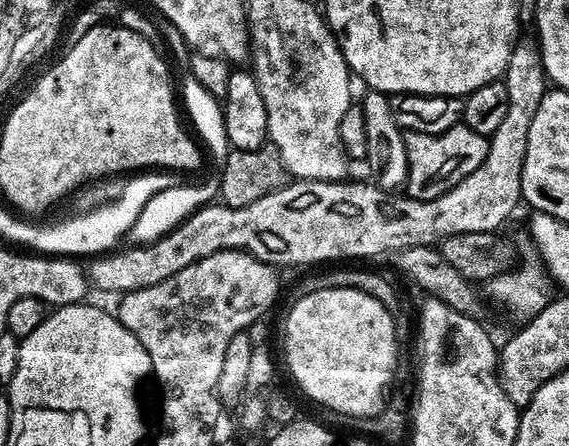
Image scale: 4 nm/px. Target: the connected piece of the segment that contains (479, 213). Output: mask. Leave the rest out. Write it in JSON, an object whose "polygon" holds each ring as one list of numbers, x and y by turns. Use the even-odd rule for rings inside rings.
{"polygon":[[522,38,513,46,511,57,507,61,507,69,503,76,503,82,507,85,507,113,503,117,503,121,499,124,499,129,495,129,495,133,489,139,489,148,487,149,487,157,483,157,483,165,479,165,479,169,475,169,475,173,471,173,467,177,463,177,463,181,459,181,450,191,445,191,442,195,437,195,434,199,411,199,404,194,397,193,392,197,387,197,386,192,372,182,366,183,349,183,350,181,311,181,303,179,300,181,286,182,285,186,279,188,275,193,267,193,267,197,259,197,259,201,251,201,251,205,243,205,242,207,227,207,224,205,206,205,198,208,193,215,187,216,172,232,163,236,161,239,155,240,153,243,148,243,145,246,126,246,126,251,121,249,114,250,112,253,102,254,100,257,92,260,93,264,88,264,87,278,94,288,98,287,101,291,117,291,116,293,124,293,126,291,134,291,135,289,143,289,147,285,155,285,159,281,163,281,167,277,171,277,171,273,179,273,179,269,187,269,187,265,191,265,195,261,199,261,203,257,211,257,211,253,219,253,220,251,245,251,249,255,254,255,259,261,264,263,272,263,278,269,284,267,297,267,300,263,321,263,317,265,325,265,328,259,337,259,333,261,365,261,361,259,369,259,372,255,385,255,405,251,409,247,433,247,439,245,447,237,451,237,455,233,483,233,484,231,496,232,497,227,501,227,513,215,513,210,516,209,517,203,522,202,521,198,521,174,523,173,523,161,527,157,527,133,531,130,531,121,535,117,535,109,539,109,539,101,543,101,547,90,547,76,545,66,541,60,541,48,532,38]]}

